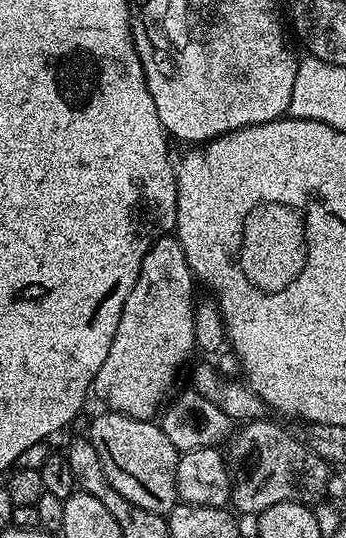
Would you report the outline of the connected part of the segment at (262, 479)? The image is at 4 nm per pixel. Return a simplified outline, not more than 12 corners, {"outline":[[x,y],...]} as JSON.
{"outline":[[269,418],[228,441],[238,513],[313,506],[330,465]]}

